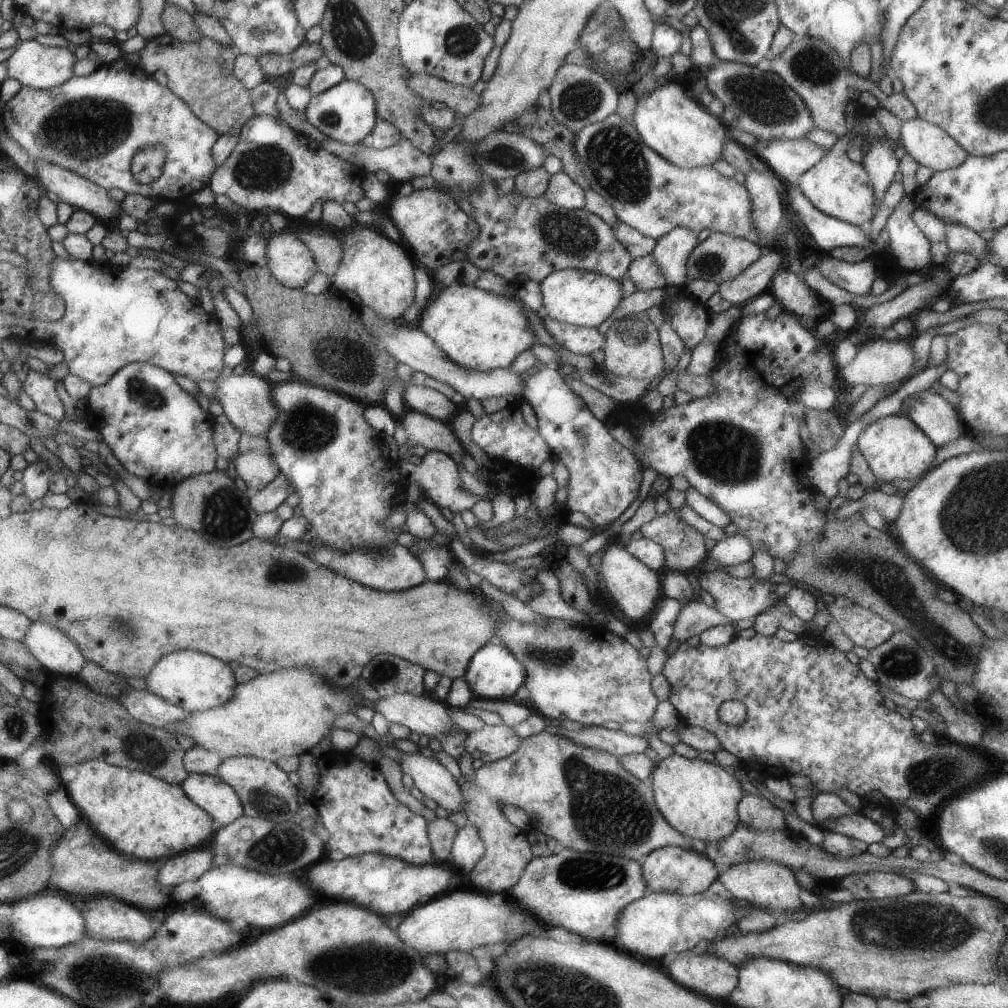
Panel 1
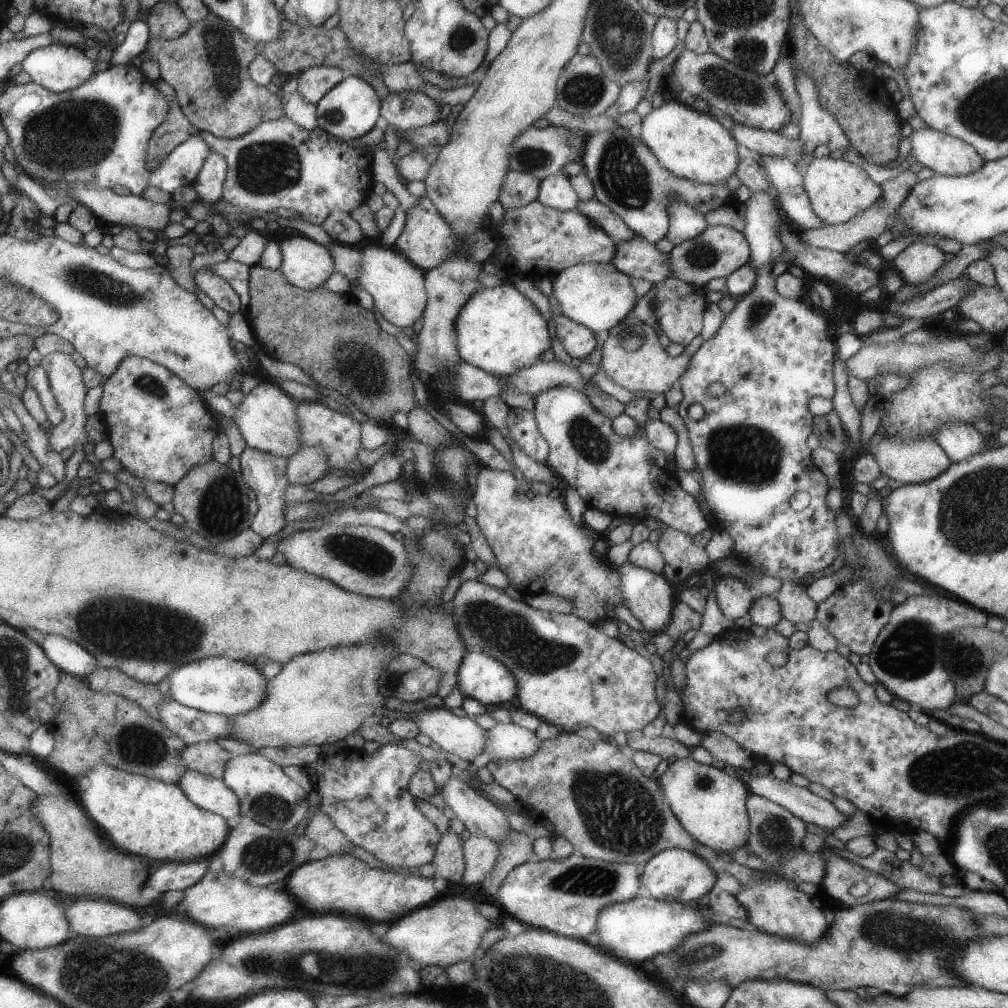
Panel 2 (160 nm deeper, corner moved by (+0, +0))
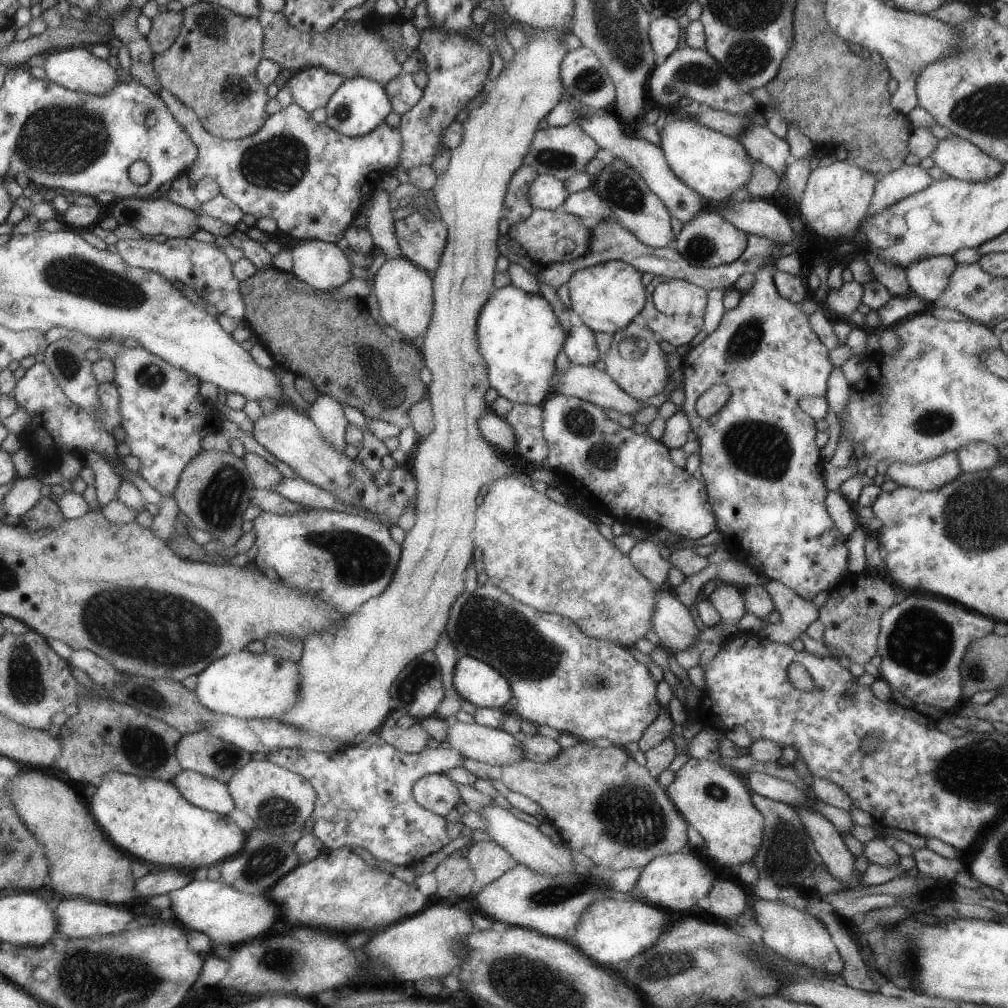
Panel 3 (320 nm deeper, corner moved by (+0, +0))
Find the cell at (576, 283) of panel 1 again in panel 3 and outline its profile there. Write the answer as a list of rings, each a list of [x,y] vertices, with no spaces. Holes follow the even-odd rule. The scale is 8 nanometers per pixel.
[[[605,261],[574,272],[568,280],[572,316],[593,332],[609,333],[625,328],[645,306],[641,272],[623,261]]]

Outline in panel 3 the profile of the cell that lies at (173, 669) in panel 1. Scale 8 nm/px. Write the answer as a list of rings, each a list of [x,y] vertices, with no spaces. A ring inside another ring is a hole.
[[[248,649],[233,652],[207,665],[197,675],[194,690],[197,700],[210,711],[231,715],[239,719],[278,717],[299,700],[299,665],[286,658],[263,652],[251,653]]]

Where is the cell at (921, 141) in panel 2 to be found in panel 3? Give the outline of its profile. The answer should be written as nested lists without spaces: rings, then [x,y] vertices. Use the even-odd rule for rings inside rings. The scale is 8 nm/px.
[[[951,134],[938,141],[930,157],[935,166],[949,177],[972,183],[985,182],[997,176],[1004,165],[968,140]]]

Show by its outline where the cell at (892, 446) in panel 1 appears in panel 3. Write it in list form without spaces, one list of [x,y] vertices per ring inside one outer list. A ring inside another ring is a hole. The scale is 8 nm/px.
[[[943,453],[912,465],[892,462],[886,470],[887,478],[899,487],[911,487],[920,491],[936,491],[954,481],[961,473],[955,453]]]

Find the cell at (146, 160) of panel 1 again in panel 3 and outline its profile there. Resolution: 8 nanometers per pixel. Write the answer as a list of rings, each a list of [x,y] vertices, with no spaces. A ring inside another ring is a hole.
[[[160,88],[158,95],[197,147],[195,160],[185,172],[190,182],[203,177],[213,179],[218,192],[238,206],[242,214],[249,213],[257,219],[263,216],[273,218],[277,229],[297,240],[337,243],[382,177],[398,166],[402,145],[400,134],[398,128],[390,127],[384,120],[363,136],[348,137],[331,129],[327,123],[315,122],[308,112],[292,102],[271,114],[252,135],[230,141],[209,134],[196,114],[167,89]]]

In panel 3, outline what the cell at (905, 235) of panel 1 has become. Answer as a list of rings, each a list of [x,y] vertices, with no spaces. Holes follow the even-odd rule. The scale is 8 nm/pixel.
[[[939,255],[910,264],[904,271],[913,294],[931,306],[947,288],[955,267],[952,256]]]

